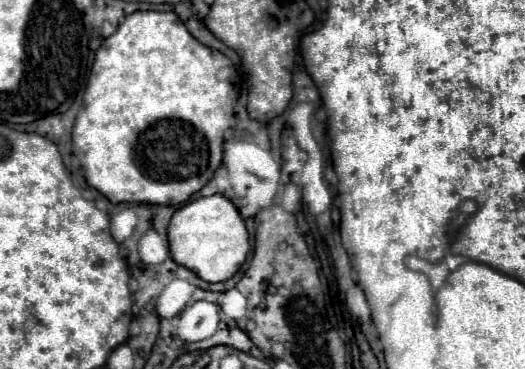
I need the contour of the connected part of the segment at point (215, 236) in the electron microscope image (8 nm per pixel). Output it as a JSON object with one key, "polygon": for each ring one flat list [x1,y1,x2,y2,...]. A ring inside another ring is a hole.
{"polygon":[[222,194,192,200,180,206,168,226,172,260,186,266,206,282,224,282,244,264,250,242,238,208]]}

